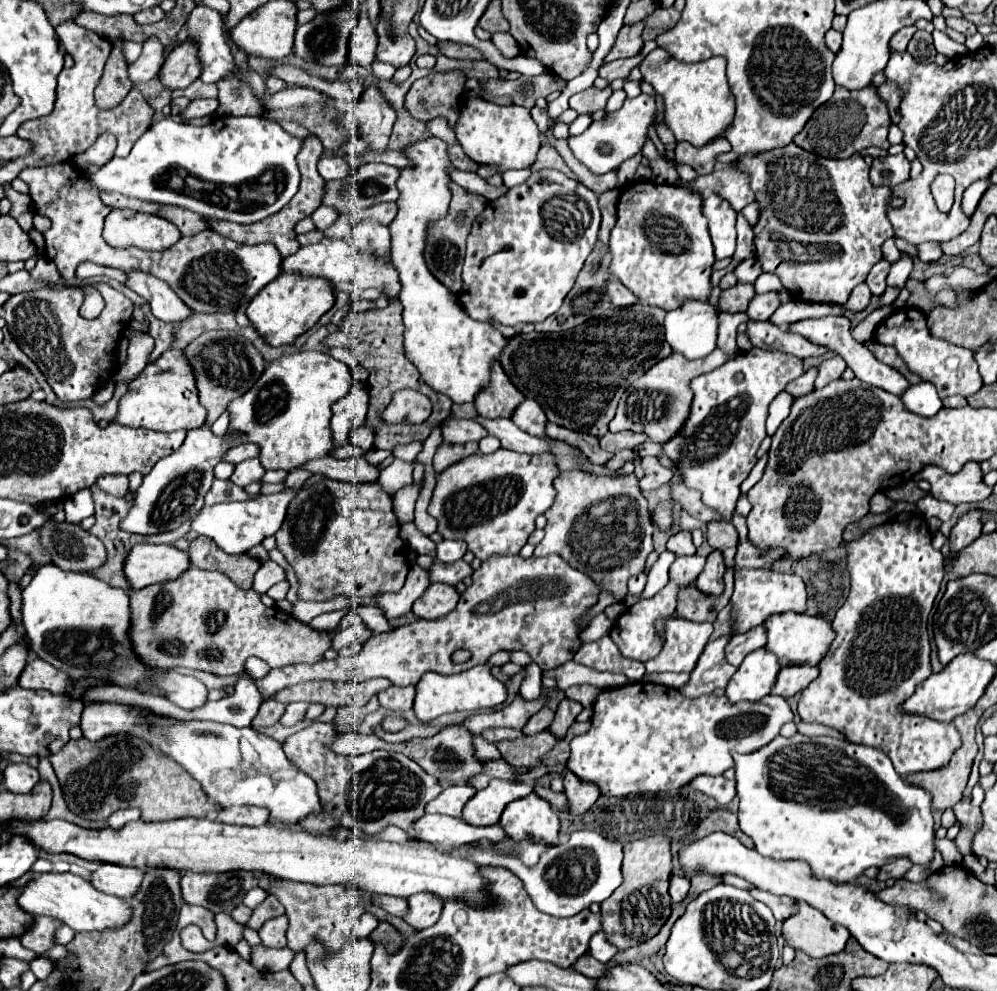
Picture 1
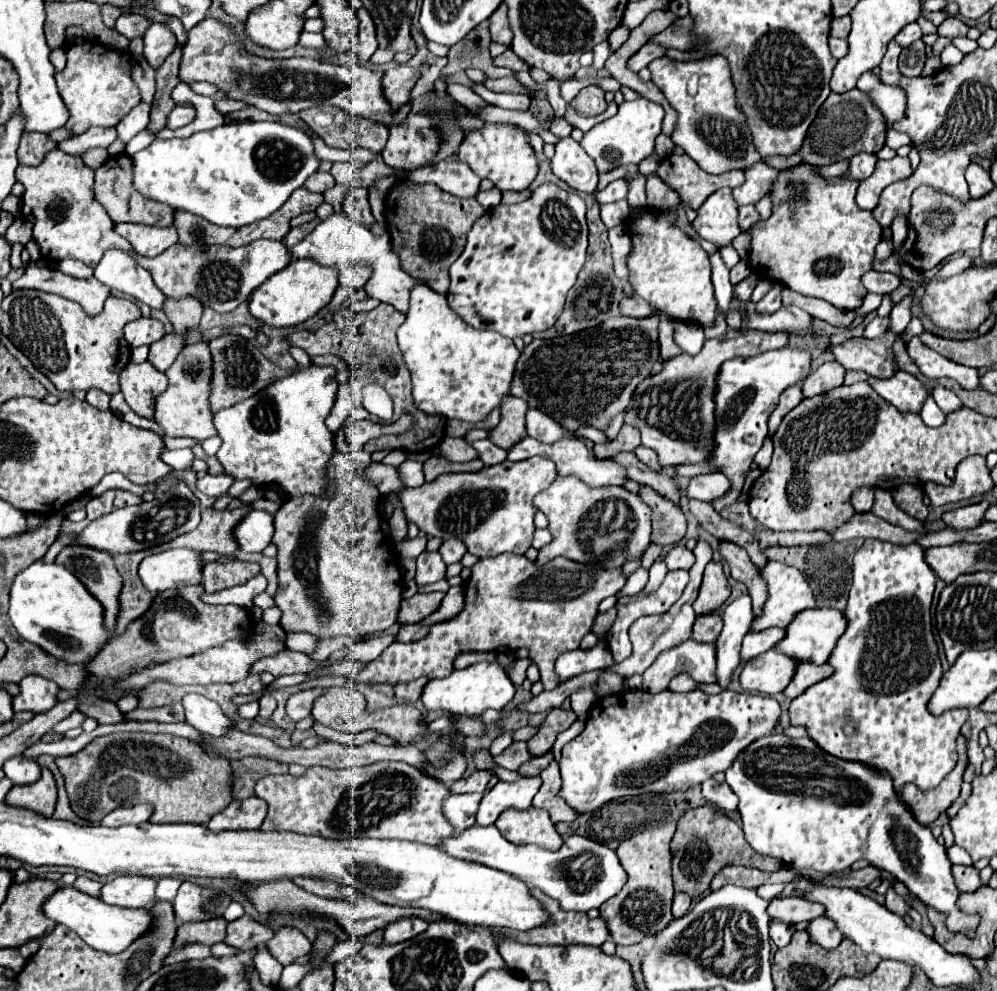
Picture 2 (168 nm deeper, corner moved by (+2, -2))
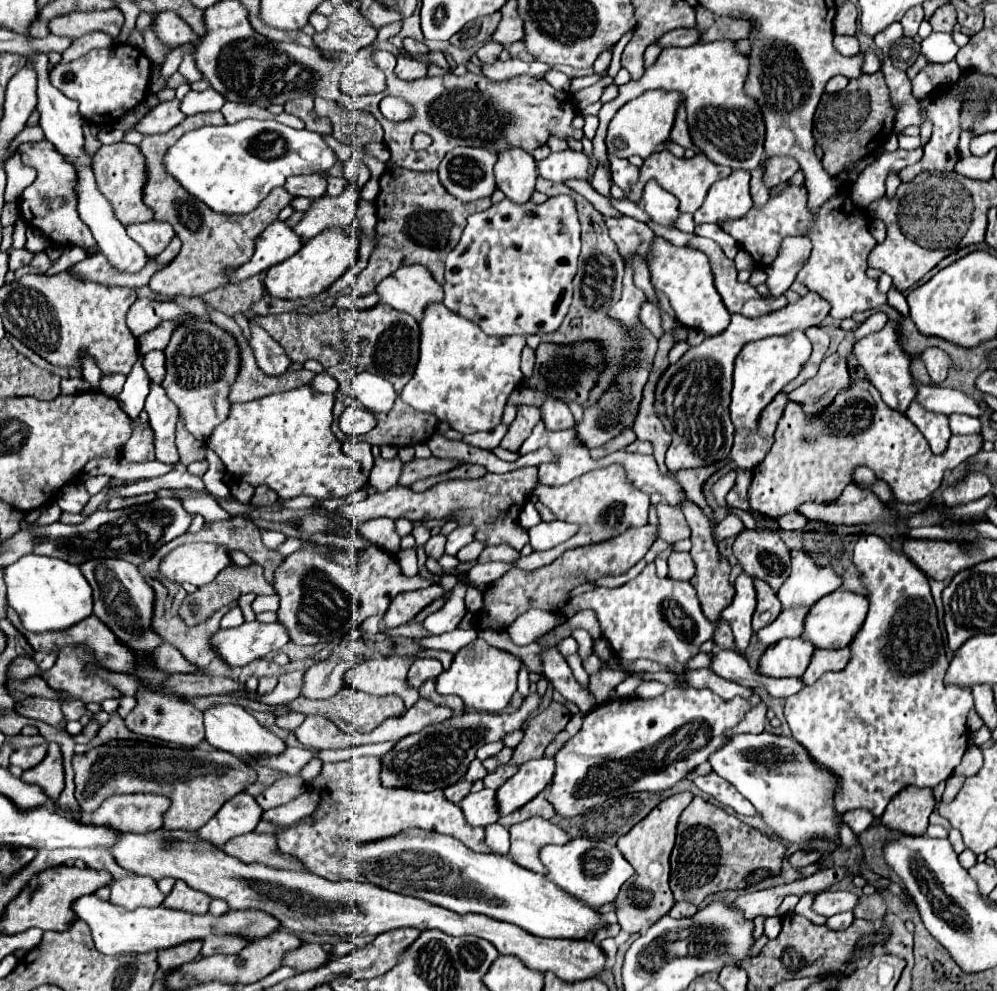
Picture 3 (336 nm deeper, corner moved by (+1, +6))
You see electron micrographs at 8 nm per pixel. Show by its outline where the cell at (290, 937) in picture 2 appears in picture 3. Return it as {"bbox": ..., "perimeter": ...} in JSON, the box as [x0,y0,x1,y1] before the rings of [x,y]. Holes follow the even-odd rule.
{"bbox":[285,944,329,972],"perimeter":[[[303,944],[285,956],[285,966],[291,966],[295,972],[315,970],[325,962],[329,962],[329,954],[319,944]]]}

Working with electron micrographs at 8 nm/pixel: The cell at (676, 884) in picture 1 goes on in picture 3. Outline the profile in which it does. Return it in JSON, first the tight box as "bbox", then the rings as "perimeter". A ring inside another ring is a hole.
{"bbox":[669,902,697,918],"perimeter":[[[677,902],[673,908],[671,908],[671,912],[669,912],[669,916],[671,918],[687,918],[687,916],[693,916],[693,914],[697,914],[697,906],[693,906],[693,904],[689,904],[689,902]]]}

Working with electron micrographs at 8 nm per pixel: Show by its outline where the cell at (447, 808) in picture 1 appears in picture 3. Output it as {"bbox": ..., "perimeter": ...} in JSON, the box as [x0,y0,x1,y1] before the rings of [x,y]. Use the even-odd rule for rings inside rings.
{"bbox":[459,790,499,826],"perimeter":[[[481,790],[475,794],[469,794],[461,800],[459,808],[463,810],[467,822],[471,826],[489,826],[491,822],[499,820],[499,810],[495,802],[495,790]]]}

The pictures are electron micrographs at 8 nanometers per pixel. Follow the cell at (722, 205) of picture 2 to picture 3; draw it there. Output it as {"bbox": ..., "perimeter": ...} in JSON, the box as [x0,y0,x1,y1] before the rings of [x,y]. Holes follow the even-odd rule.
{"bbox":[695,170,753,224],"perimeter":[[[733,170],[727,178],[715,182],[709,188],[703,206],[695,214],[695,224],[717,224],[729,218],[745,216],[753,206],[749,180],[751,174],[747,170]]]}

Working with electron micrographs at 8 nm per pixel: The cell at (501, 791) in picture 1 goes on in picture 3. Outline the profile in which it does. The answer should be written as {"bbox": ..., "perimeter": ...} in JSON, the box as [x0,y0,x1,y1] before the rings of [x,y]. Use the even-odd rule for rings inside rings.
{"bbox":[497,758,555,816],"perimeter":[[[537,758],[529,760],[523,766],[519,766],[517,774],[509,778],[499,790],[497,790],[497,802],[501,816],[511,814],[519,810],[519,806],[525,806],[535,798],[545,786],[551,782],[555,772],[555,760],[553,758]]]}

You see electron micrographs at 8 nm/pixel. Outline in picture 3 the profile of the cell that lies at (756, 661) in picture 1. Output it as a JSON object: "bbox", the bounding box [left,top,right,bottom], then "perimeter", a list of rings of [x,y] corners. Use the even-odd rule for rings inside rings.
{"bbox":[759,638,815,678],"perimeter":[[[783,638],[775,646],[769,646],[761,656],[759,672],[771,678],[787,678],[787,676],[803,676],[815,646],[811,646],[803,638]]]}

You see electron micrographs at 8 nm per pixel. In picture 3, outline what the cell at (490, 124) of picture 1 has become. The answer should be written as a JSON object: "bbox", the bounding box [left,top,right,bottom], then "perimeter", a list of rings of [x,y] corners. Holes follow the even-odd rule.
{"bbox":[495,148,537,204],"perimeter":[[[509,148],[499,154],[495,164],[497,188],[515,204],[531,200],[535,190],[537,166],[531,154],[521,148]]]}

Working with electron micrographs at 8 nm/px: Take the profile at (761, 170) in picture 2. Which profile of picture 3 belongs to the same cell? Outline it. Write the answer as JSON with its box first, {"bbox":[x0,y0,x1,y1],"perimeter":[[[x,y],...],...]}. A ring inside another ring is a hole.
{"bbox":[763,156,799,188],"perimeter":[[[787,156],[767,158],[763,182],[765,182],[765,186],[773,188],[781,182],[787,182],[797,170],[799,170],[799,162],[795,162],[795,158],[787,158]]]}

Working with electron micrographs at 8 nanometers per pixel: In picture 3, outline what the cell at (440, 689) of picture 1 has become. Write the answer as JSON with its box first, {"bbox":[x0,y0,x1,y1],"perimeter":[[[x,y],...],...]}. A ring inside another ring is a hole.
{"bbox":[437,638,523,712],"perimeter":[[[477,638],[455,654],[449,670],[445,670],[437,676],[437,692],[455,694],[465,702],[465,706],[475,708],[475,710],[499,712],[509,704],[511,696],[517,690],[517,674],[519,674],[521,666],[523,666],[523,662],[519,656],[497,650],[497,648],[489,646],[485,640]]]}

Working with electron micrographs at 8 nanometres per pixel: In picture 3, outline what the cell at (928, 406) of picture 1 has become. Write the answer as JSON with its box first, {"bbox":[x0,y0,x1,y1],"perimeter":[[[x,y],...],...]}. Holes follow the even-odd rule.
{"bbox":[949,414,981,434],"perimeter":[[[951,414],[949,424],[951,424],[953,434],[981,434],[979,418],[971,418],[971,416],[963,416],[963,414]]]}

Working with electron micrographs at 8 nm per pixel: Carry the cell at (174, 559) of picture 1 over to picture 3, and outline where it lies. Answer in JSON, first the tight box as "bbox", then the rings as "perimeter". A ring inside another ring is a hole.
{"bbox":[161,542,231,586],"perimeter":[[[193,542],[175,548],[161,562],[161,574],[173,582],[205,586],[231,564],[229,550],[219,544]]]}

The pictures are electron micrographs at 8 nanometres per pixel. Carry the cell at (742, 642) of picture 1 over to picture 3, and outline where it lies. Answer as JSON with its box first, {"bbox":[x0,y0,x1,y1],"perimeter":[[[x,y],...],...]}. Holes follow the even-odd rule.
{"bbox":[757,606,809,646],"perimeter":[[[791,606],[791,608],[783,610],[773,624],[769,624],[763,630],[757,632],[759,642],[769,646],[769,644],[775,644],[775,642],[779,642],[783,638],[801,636],[803,626],[805,626],[807,610],[809,610],[809,606]]]}

